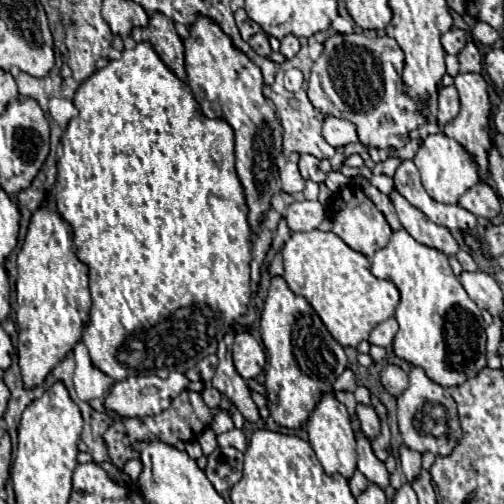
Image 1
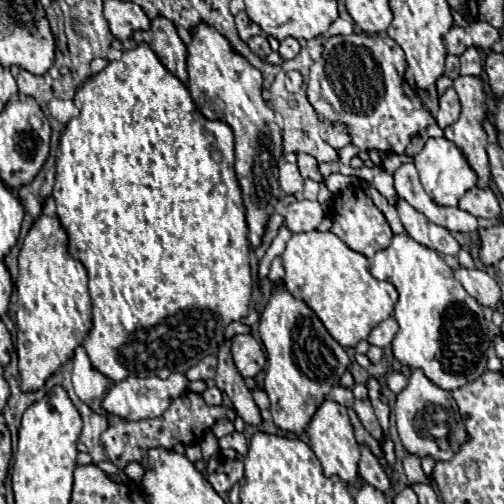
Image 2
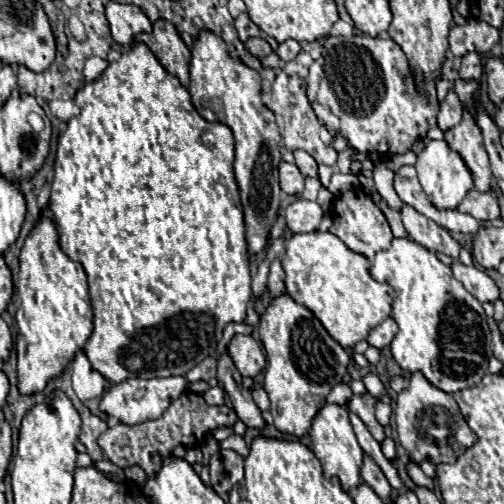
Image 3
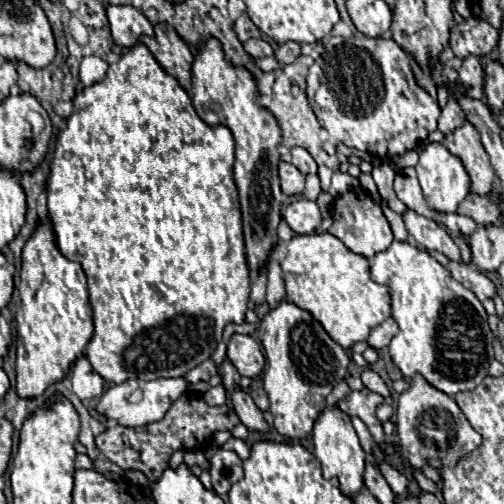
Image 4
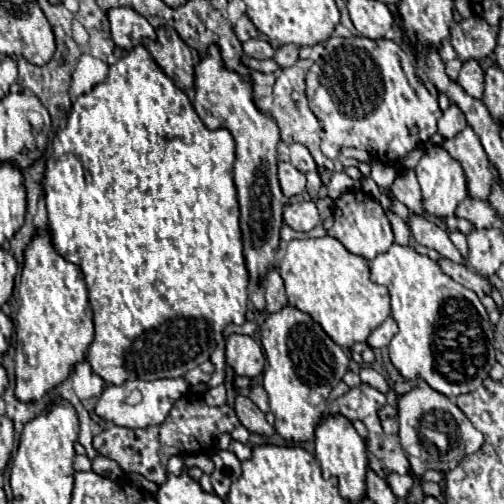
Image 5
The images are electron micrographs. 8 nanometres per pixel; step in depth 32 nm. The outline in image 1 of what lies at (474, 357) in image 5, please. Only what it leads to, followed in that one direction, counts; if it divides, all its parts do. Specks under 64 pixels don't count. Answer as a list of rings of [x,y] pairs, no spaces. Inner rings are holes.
[[[398,230],[388,246],[372,256],[370,270],[376,278],[394,282],[400,292],[394,314],[400,324],[394,338],[394,354],[398,358],[424,368],[426,376],[444,388],[460,386],[486,368],[486,324],[482,310],[454,276],[446,254],[416,242],[406,230]]]

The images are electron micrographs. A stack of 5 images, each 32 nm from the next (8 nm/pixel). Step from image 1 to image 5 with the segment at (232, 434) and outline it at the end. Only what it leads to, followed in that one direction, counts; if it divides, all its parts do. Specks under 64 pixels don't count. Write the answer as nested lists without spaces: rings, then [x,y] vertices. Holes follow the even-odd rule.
[[[230,442],[230,446],[228,446],[228,450],[230,452],[234,452],[236,454],[236,458],[240,460],[240,462],[244,462],[244,460],[248,460],[250,456],[252,456],[252,450],[246,446],[246,444],[240,444],[240,442]]]

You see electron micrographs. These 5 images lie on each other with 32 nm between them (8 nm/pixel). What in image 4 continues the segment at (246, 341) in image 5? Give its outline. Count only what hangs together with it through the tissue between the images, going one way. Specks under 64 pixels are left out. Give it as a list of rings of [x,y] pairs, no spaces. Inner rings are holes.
[[[234,334],[228,342],[226,356],[234,364],[238,374],[248,376],[248,378],[258,376],[264,370],[264,364],[266,364],[262,348],[252,336]]]

